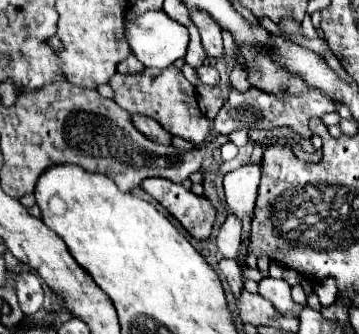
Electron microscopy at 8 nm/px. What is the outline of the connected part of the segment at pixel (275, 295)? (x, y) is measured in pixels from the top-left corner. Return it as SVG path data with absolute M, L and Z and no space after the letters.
M263 278L263 280L259 282L259 294L261 294L263 298L267 298L279 312L299 316L301 310L305 308L305 304L297 304L297 302L293 302L289 288L291 288L291 286L289 286L285 280Z

